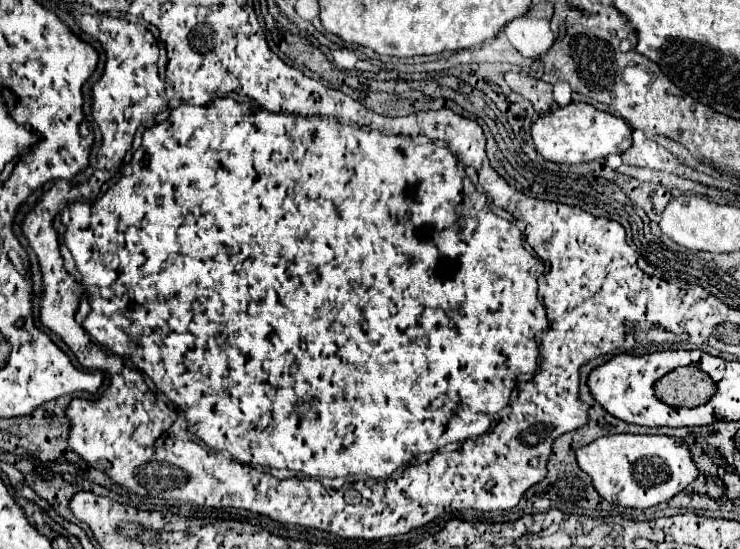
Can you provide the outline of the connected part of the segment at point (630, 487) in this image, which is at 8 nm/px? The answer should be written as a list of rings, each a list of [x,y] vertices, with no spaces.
[[[613,434],[593,440],[575,450],[577,466],[591,476],[593,488],[611,504],[629,508],[649,508],[667,502],[697,478],[697,468],[685,444],[661,434]]]

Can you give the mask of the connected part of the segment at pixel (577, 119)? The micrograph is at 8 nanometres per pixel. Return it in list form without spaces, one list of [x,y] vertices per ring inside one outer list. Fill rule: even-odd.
[[[575,104],[551,110],[531,126],[535,150],[557,164],[579,164],[605,158],[609,154],[623,154],[631,146],[631,128],[623,118],[601,112],[589,104]]]

